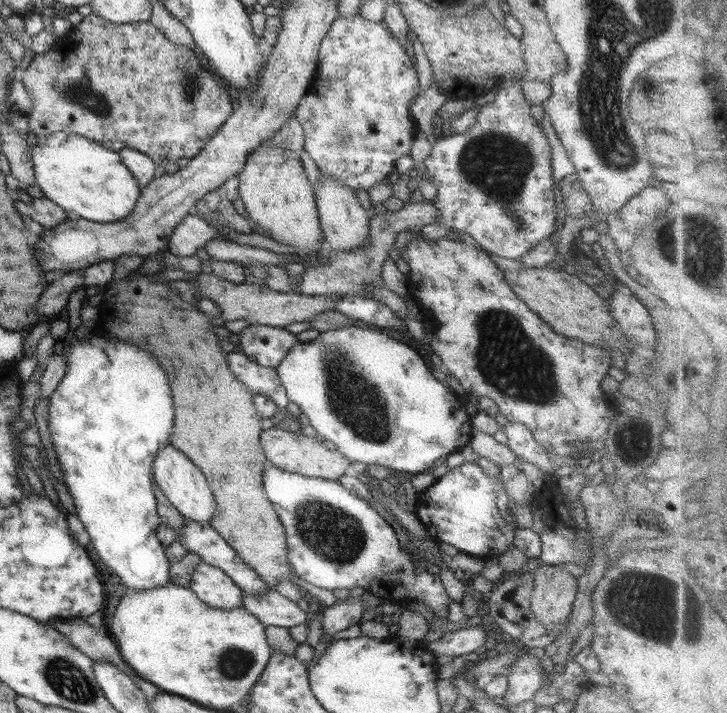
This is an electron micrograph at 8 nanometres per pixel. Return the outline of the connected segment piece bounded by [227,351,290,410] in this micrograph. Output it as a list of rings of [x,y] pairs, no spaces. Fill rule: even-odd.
[[[227,352],[227,363],[234,376],[254,395],[267,396],[276,403],[279,410],[290,404],[276,369],[260,366],[248,360],[241,352]]]

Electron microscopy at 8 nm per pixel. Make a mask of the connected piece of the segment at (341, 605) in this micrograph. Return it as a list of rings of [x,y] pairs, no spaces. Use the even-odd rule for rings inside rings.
[[[360,593],[339,599],[334,606],[322,608],[320,615],[323,638],[331,640],[337,632],[346,630],[353,624],[359,624],[364,611],[365,602],[361,599]]]

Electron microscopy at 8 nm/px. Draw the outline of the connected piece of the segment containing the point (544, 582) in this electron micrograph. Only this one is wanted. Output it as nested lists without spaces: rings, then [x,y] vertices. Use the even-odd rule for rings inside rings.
[[[546,565],[533,574],[531,611],[546,627],[567,622],[573,609],[578,581],[558,565]]]

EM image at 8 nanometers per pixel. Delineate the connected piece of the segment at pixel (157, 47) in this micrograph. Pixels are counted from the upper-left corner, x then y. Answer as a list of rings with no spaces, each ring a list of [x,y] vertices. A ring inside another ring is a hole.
[[[91,13],[90,15],[83,16],[82,21],[69,32],[69,35],[70,44],[68,44],[68,48],[70,48],[70,51],[51,50],[42,54],[35,53],[34,58],[28,64],[27,70],[20,77],[33,101],[32,111],[28,114],[26,113],[26,116],[28,116],[29,128],[34,130],[38,140],[53,132],[73,132],[96,141],[98,144],[103,144],[106,148],[111,148],[116,152],[123,148],[138,150],[138,152],[143,152],[146,156],[153,158],[159,164],[163,160],[177,161],[179,158],[191,159],[195,157],[201,151],[201,148],[204,148],[206,142],[218,132],[221,124],[224,124],[224,121],[232,114],[230,94],[226,90],[228,84],[214,75],[205,66],[204,59],[201,58],[197,51],[174,44],[151,21],[132,24],[112,24],[101,18],[101,16]]]

